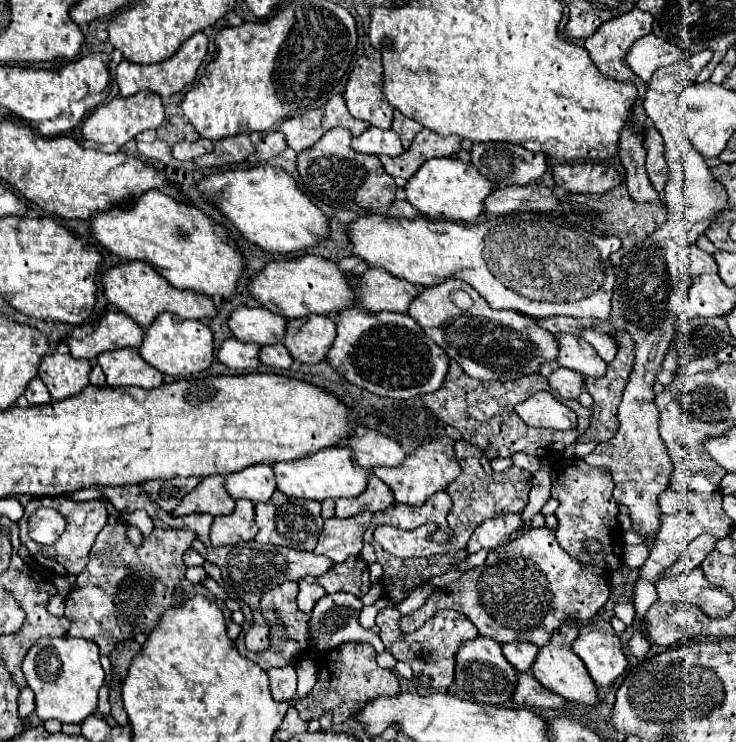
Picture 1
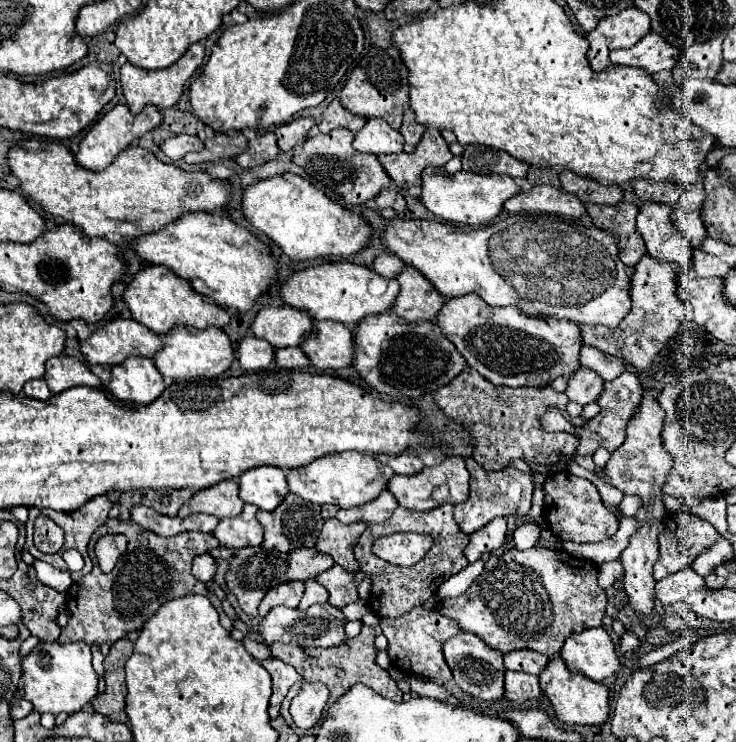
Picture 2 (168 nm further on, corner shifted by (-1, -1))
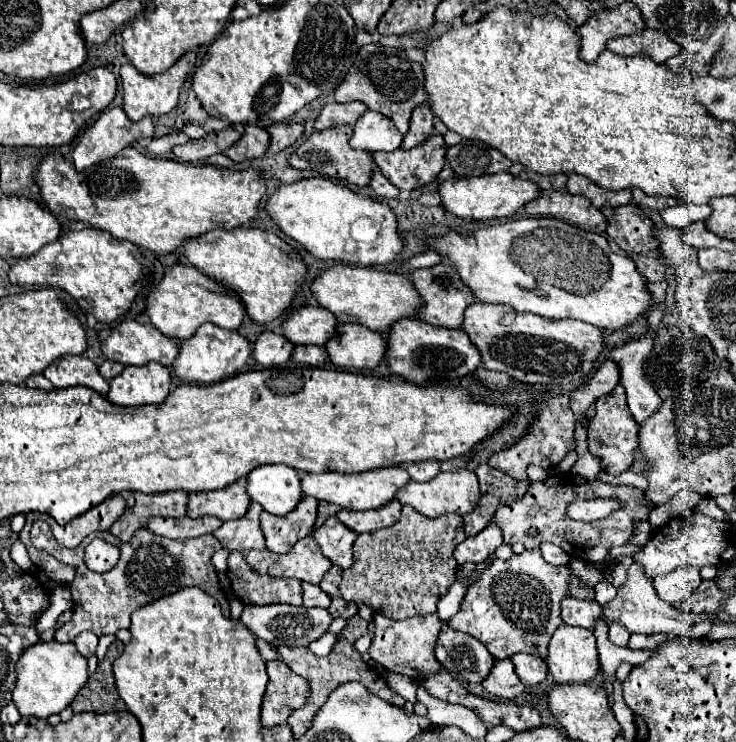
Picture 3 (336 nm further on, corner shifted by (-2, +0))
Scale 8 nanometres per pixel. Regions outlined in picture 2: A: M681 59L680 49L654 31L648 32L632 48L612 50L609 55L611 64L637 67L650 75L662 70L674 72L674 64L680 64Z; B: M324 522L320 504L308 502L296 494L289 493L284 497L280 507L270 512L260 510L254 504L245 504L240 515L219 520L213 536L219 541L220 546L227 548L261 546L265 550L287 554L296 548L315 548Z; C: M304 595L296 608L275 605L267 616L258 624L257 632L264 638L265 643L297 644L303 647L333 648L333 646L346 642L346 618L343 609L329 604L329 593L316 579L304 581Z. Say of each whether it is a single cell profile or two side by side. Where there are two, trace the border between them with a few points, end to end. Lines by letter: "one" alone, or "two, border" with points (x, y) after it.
A: one
B: two, border (259, 509), (256, 513), (256, 519), (263, 529), (261, 545)
C: two, border (327, 602), (314, 603), (305, 609), (297, 607)

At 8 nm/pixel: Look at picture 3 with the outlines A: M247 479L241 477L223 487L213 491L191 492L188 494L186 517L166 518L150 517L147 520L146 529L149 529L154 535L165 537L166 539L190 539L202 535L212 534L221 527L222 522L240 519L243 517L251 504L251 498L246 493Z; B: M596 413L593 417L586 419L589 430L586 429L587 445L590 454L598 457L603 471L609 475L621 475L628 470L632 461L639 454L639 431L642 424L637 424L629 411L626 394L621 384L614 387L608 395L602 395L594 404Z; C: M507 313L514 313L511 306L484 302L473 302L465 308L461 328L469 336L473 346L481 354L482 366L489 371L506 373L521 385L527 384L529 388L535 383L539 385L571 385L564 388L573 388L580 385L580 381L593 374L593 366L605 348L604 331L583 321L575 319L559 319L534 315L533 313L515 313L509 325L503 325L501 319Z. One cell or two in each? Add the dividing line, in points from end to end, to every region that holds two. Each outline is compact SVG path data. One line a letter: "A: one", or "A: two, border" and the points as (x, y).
A: two, border (186, 516), (194, 518), (196, 516), (211, 515), (221, 522)
B: one
C: one

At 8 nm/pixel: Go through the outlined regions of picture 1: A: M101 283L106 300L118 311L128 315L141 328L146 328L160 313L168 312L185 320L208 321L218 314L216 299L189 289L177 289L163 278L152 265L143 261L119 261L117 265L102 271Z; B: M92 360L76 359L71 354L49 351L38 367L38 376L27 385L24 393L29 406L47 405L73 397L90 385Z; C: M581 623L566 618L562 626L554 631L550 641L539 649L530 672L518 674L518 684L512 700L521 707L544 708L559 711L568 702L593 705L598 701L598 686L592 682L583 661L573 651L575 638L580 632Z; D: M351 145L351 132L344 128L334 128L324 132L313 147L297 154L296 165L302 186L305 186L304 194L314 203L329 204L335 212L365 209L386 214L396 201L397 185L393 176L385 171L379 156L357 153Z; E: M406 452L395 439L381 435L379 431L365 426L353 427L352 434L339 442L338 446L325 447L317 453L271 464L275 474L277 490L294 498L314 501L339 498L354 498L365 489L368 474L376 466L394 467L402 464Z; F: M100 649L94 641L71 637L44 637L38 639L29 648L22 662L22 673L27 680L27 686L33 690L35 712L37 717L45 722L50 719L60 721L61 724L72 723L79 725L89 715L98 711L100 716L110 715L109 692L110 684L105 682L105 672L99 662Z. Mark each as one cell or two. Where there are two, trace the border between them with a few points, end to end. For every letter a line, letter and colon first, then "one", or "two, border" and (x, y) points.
A: one
B: two, border (38, 375), (46, 388), (52, 400)
C: two, border (531, 671), (531, 674), (540, 683), (554, 693), (559, 694), (567, 702)
D: one
E: two, border (338, 446), (345, 445), (352, 452), (356, 463), (368, 471)
F: two, border (104, 681), (97, 693), (98, 710)

